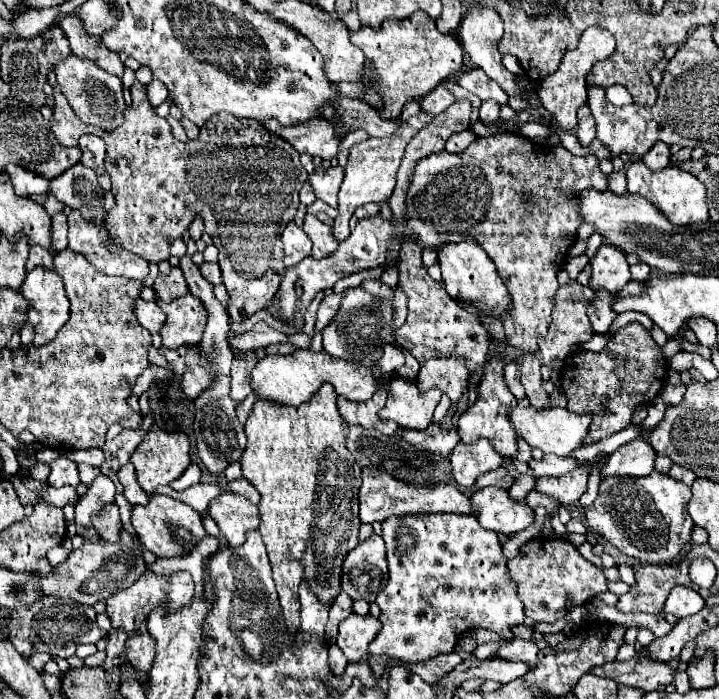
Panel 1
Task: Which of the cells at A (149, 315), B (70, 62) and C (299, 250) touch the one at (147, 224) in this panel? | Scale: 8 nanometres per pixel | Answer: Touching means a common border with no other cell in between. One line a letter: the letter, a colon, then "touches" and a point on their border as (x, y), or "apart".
A: apart
B: touches (82, 121)
C: touches (281, 243)

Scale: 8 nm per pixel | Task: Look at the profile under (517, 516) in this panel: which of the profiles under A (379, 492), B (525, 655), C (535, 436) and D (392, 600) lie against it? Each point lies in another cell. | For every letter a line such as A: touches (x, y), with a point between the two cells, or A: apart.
A: touches (470, 503)
B: apart
C: apart
D: touches (482, 526)

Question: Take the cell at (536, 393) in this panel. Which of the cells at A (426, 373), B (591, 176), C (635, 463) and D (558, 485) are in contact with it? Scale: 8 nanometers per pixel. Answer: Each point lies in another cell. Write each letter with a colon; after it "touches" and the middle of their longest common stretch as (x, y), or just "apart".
A: apart
B: touches (531, 352)
C: apart
D: apart

